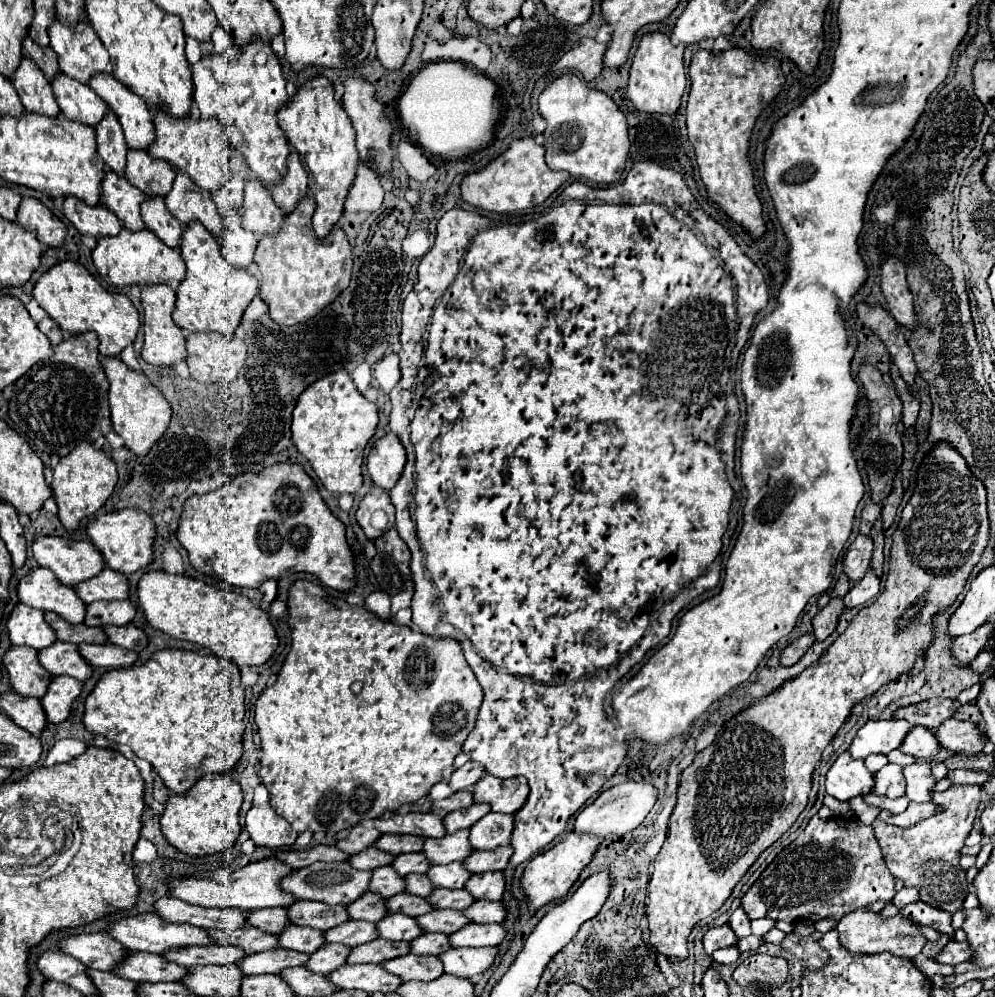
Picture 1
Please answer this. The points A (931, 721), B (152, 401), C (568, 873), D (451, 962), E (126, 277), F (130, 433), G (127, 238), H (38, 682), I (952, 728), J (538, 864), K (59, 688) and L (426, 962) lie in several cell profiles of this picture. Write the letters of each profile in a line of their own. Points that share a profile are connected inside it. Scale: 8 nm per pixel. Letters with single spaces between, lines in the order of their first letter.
A
B F
C J
D
E G
H
I
K
L

